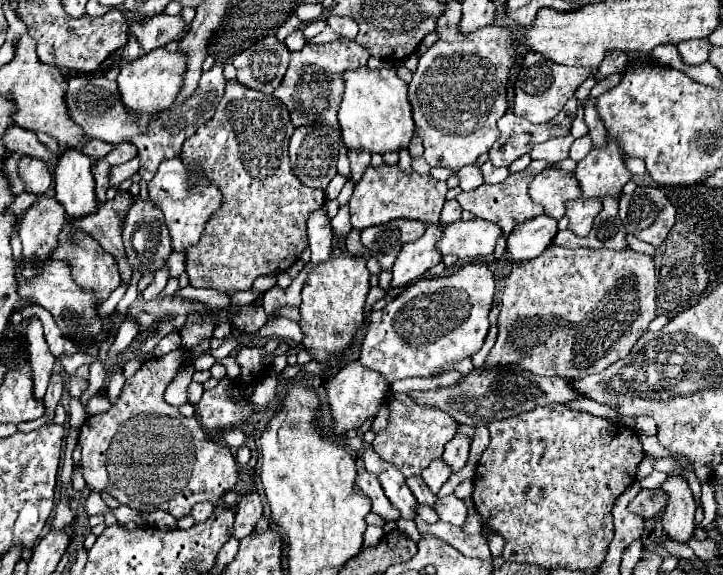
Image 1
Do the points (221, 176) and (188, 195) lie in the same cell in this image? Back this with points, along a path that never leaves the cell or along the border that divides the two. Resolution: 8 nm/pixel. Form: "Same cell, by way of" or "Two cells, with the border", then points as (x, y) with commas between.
Two cells, with the border (186, 165), (189, 168), (188, 173), (191, 185), (195, 185), (201, 178), (214, 183), (222, 193), (222, 201), (216, 211)

